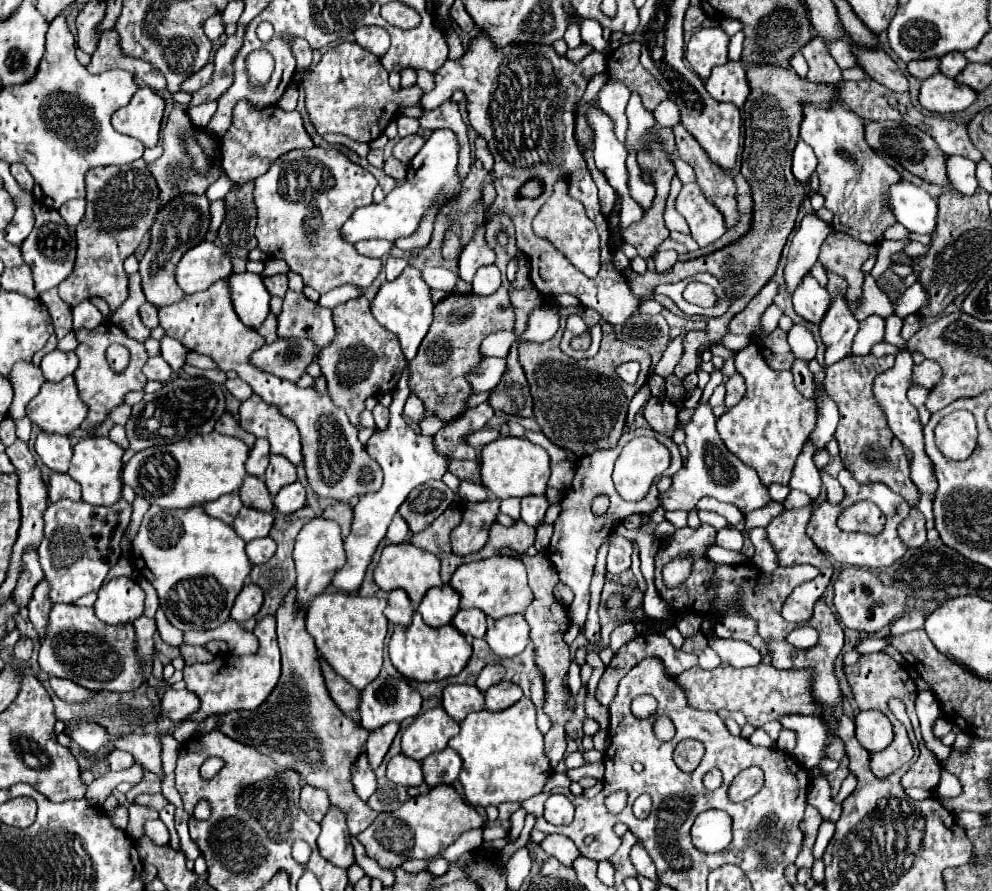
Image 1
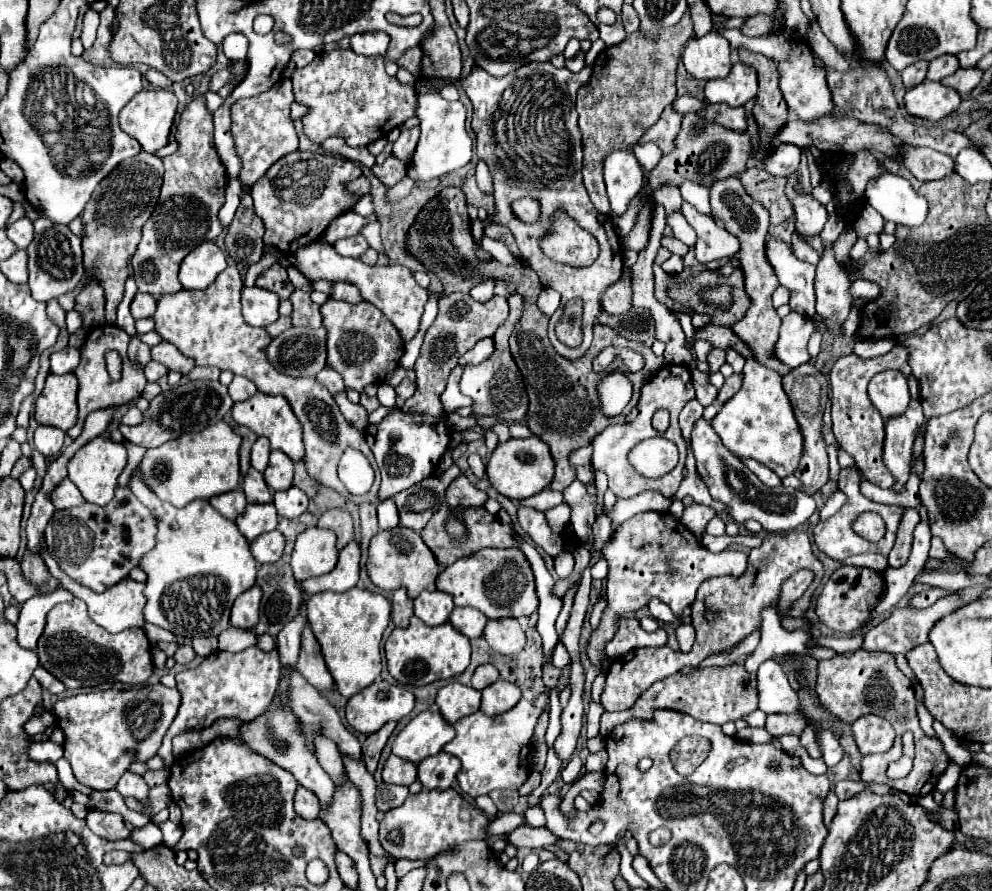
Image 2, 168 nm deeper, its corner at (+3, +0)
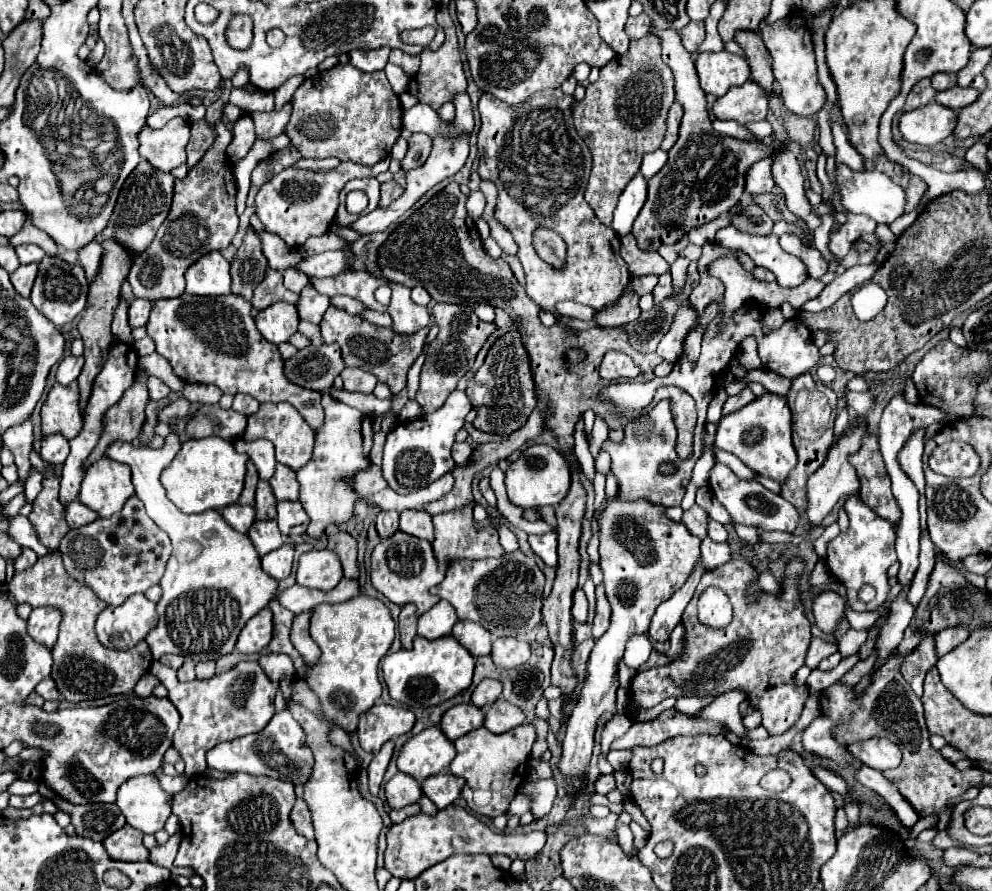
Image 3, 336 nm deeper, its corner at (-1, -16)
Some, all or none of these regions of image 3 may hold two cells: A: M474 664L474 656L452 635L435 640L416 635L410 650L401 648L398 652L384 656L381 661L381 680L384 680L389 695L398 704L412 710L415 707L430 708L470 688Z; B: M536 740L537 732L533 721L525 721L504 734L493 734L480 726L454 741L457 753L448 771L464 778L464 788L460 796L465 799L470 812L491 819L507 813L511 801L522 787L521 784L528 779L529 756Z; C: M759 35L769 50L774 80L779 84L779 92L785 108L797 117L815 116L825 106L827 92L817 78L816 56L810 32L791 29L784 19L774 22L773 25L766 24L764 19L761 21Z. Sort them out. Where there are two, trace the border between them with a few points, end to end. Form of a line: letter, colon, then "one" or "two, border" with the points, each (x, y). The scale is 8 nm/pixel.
A: one
B: one
C: one

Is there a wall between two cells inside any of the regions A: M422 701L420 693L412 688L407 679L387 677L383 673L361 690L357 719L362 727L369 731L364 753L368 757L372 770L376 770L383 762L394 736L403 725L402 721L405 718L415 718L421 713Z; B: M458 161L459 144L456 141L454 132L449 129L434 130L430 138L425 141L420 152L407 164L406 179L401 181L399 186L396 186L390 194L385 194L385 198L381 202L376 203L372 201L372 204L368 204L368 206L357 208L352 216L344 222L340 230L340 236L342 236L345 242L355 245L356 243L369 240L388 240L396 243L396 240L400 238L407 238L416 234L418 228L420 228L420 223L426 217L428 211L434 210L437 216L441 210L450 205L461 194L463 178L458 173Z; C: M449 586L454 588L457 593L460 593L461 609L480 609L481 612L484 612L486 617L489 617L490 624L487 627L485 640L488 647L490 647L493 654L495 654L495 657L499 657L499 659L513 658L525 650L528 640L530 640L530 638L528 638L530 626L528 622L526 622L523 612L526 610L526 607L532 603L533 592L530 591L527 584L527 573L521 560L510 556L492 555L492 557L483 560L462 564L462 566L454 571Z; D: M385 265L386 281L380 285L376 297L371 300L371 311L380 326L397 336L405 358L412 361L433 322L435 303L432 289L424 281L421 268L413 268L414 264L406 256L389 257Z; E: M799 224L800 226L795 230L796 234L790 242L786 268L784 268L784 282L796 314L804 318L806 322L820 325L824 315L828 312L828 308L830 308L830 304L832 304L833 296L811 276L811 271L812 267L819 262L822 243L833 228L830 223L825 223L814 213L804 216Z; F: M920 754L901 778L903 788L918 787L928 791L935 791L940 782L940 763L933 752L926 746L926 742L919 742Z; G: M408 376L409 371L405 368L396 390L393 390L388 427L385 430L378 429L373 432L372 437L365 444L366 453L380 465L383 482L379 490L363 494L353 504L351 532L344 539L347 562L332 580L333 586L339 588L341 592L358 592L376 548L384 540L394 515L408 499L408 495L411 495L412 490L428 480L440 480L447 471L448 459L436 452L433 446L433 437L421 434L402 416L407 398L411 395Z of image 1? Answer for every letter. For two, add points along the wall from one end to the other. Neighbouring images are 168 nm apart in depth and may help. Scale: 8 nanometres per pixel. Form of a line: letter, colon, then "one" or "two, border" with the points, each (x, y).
A: two, border (401, 724), (399, 722), (388, 722), (369, 731)
B: one
C: two, border (522, 613), (503, 615), (490, 620)
D: two, border (411, 263), (394, 279), (386, 281)
E: two, border (810, 275), (807, 275), (799, 283), (799, 286), (791, 296)
F: one
G: one

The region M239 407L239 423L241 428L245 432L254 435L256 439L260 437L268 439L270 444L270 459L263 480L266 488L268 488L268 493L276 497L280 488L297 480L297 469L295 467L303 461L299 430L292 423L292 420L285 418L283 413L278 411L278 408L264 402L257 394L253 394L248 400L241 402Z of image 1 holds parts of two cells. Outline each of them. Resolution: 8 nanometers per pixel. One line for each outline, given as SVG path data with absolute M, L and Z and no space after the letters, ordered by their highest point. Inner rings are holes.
M257 394L241 402L239 407L241 428L256 439L268 439L270 455L284 456L295 467L303 461L299 430L278 408L264 402Z
M270 455L269 464L263 480L268 488L268 493L276 497L280 488L296 481L297 469L284 456Z

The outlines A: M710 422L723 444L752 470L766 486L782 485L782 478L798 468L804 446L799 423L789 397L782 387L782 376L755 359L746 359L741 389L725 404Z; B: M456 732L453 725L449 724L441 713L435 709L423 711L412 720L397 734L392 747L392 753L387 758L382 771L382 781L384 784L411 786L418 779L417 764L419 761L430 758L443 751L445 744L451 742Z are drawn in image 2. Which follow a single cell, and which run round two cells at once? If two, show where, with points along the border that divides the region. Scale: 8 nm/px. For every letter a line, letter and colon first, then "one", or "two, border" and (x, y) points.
A: two, border (740, 458), (752, 457), (770, 467), (781, 478)
B: two, border (392, 753), (408, 759), (415, 765)

